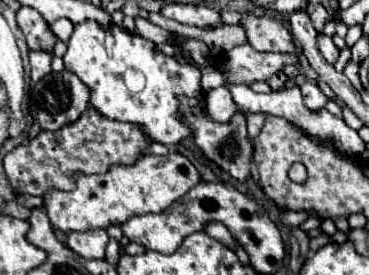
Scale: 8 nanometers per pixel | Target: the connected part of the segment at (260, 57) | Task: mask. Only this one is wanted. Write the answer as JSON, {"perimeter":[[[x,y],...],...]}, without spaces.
{"perimeter":[[[243,44],[227,54],[227,72],[223,76],[235,84],[249,84],[253,80],[269,80],[287,64],[299,64],[299,52],[257,52],[251,44]]]}

